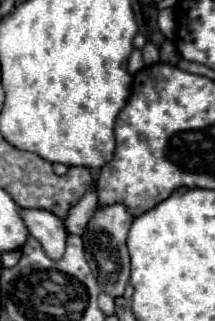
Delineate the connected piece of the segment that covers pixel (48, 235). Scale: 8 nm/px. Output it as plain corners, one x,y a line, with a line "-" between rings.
22,209
22,219
30,235
40,241
50,259
60,259
64,255
66,229
56,215
42,209

